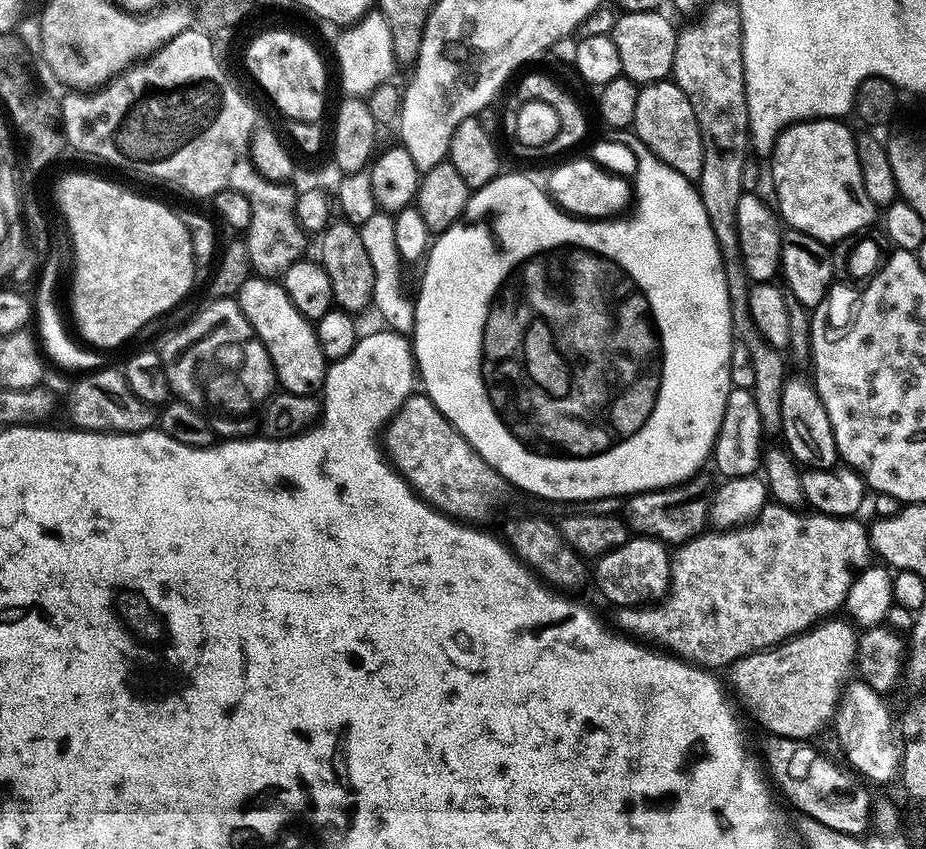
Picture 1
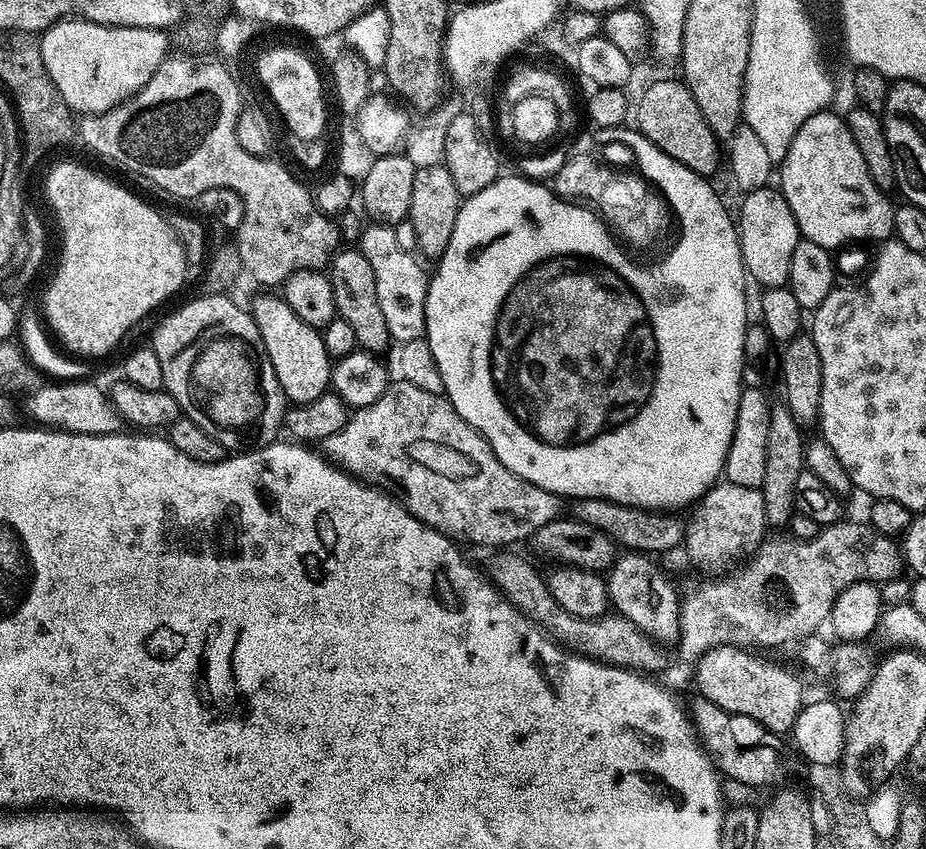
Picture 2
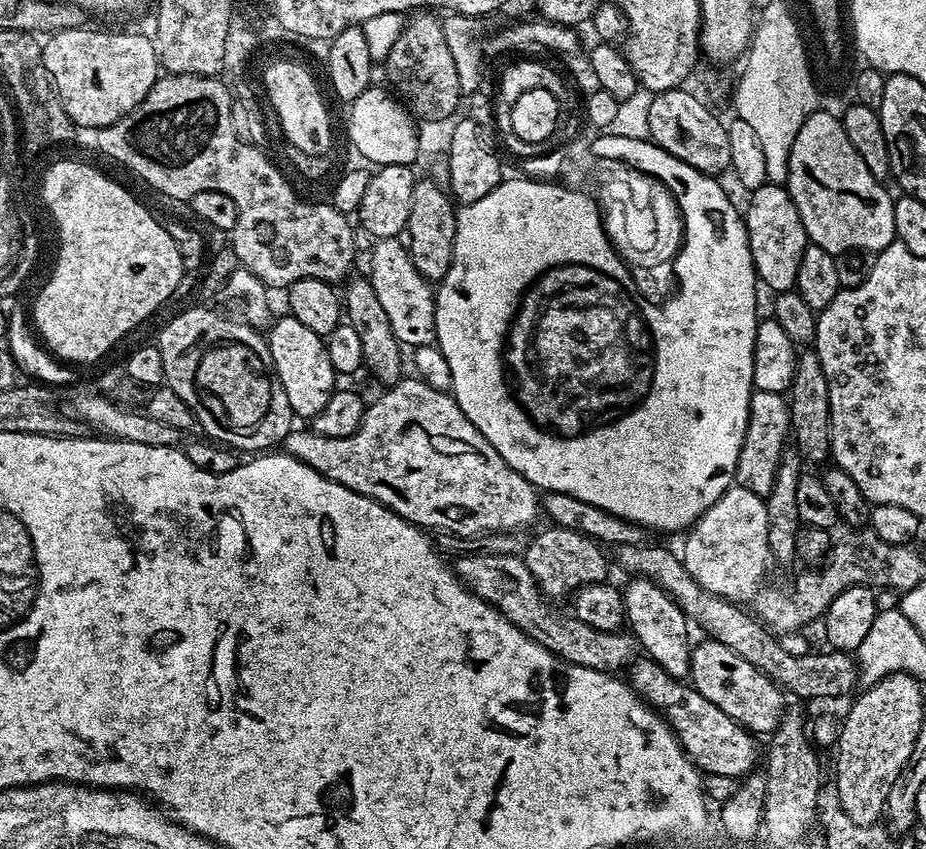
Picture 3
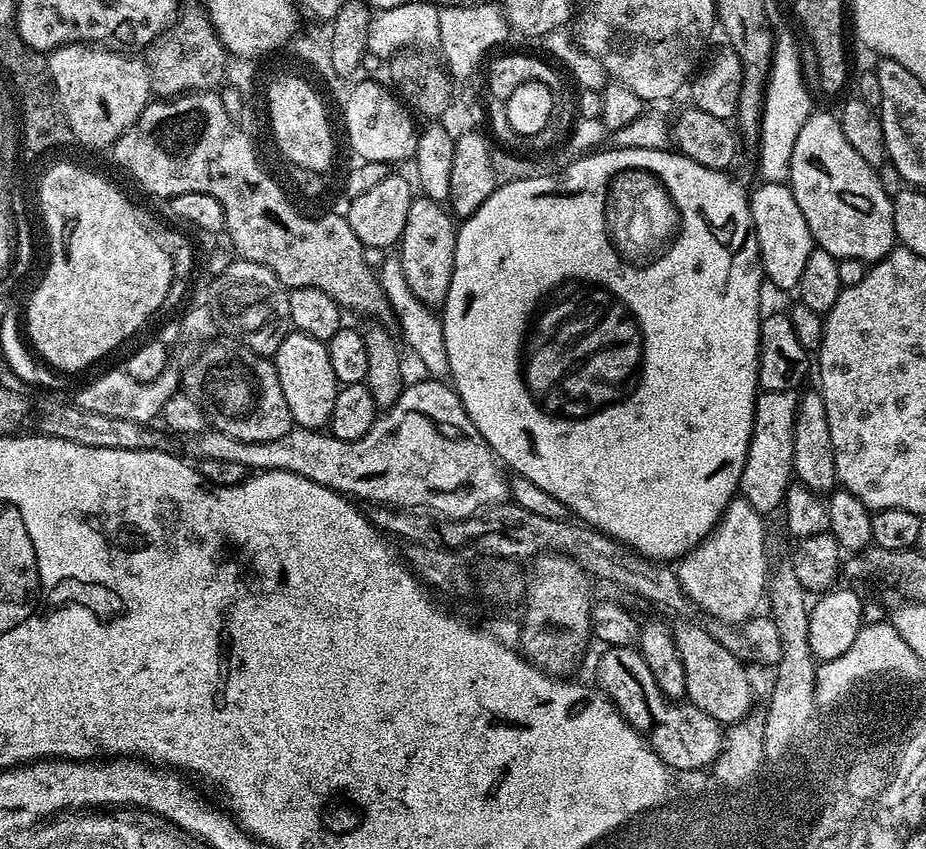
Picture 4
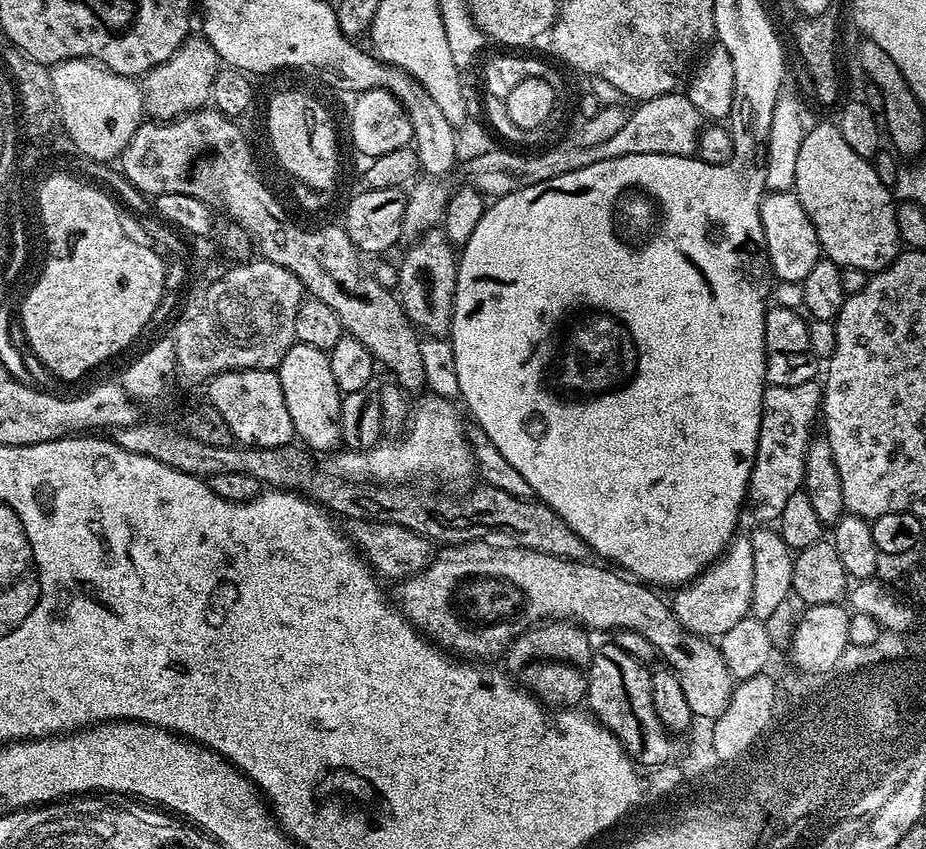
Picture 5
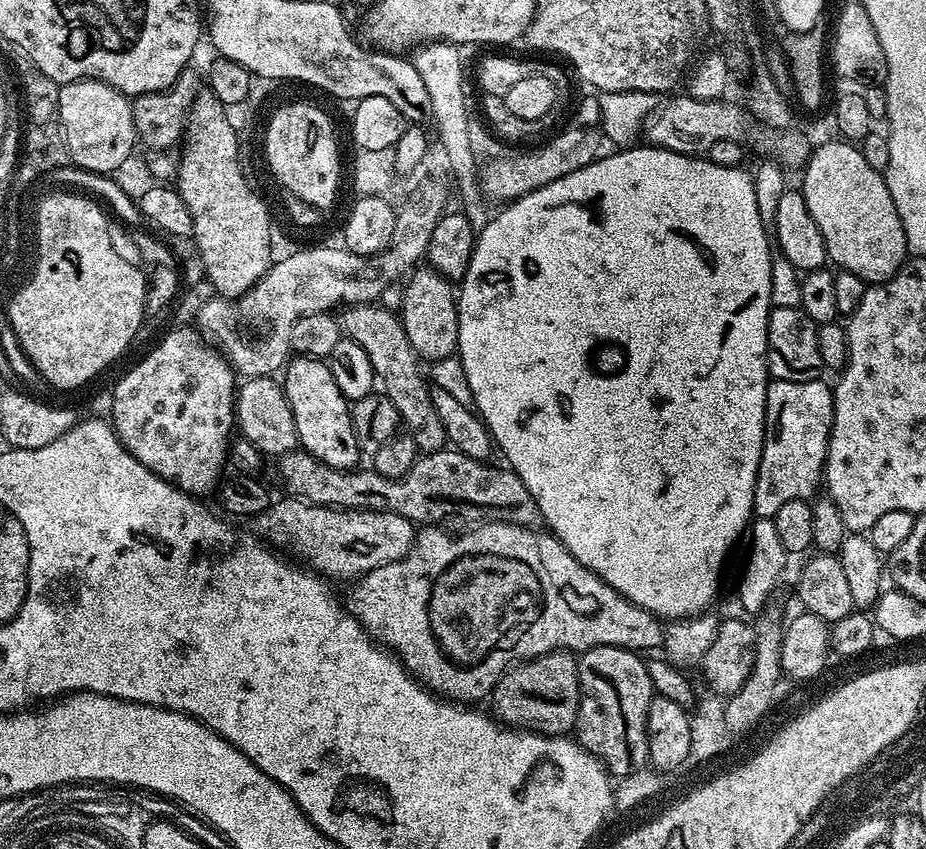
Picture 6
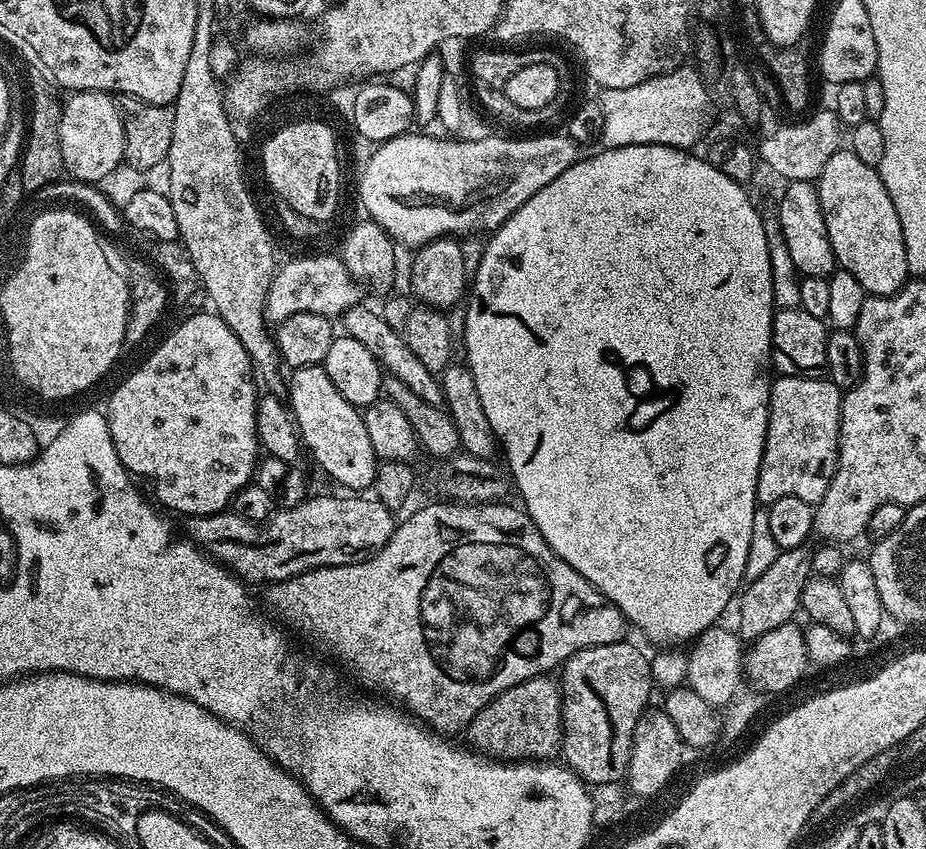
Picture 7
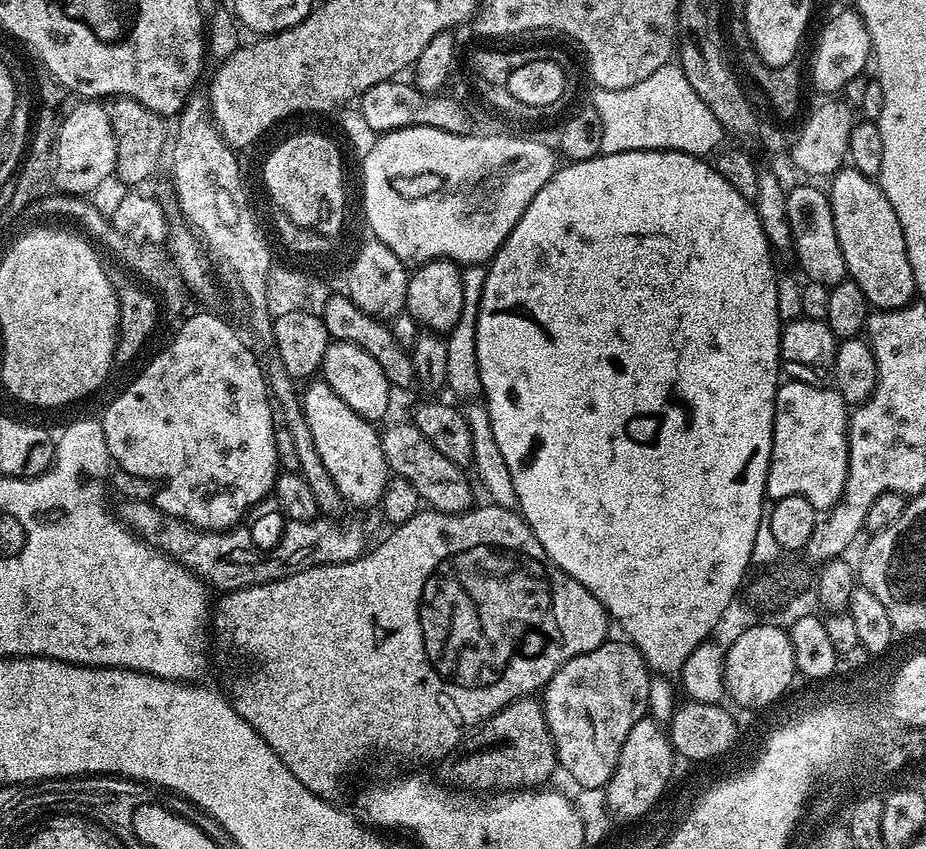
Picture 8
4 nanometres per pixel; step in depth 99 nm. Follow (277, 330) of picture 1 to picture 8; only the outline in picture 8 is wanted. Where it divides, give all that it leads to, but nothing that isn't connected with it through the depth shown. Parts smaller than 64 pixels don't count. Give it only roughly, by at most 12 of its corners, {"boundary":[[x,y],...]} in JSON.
{"boundary":[[323,378],[299,399],[344,500],[379,505],[390,473],[377,425]]}

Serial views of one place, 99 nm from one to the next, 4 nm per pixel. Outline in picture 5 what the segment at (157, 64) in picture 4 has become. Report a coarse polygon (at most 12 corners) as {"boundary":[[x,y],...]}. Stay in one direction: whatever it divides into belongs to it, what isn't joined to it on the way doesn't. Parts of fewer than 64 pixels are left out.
{"boundary":[[192,34],[142,77],[145,113],[167,122],[212,99],[222,61]]}

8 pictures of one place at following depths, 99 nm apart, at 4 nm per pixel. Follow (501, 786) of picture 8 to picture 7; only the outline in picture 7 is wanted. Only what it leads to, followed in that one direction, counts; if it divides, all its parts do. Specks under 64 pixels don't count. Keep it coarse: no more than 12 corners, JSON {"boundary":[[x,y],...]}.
{"boundary":[[551,675],[498,694],[467,743],[505,762],[552,762],[564,698]]}

